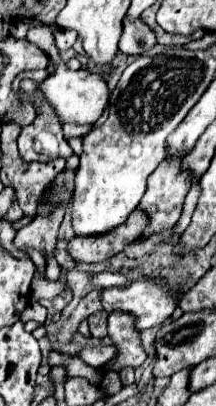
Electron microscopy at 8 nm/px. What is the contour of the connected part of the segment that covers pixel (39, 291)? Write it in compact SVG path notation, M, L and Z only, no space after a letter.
M35 272L32 279L30 294L30 298L34 300L30 301L53 299L67 287L66 281L50 281L42 274Z

